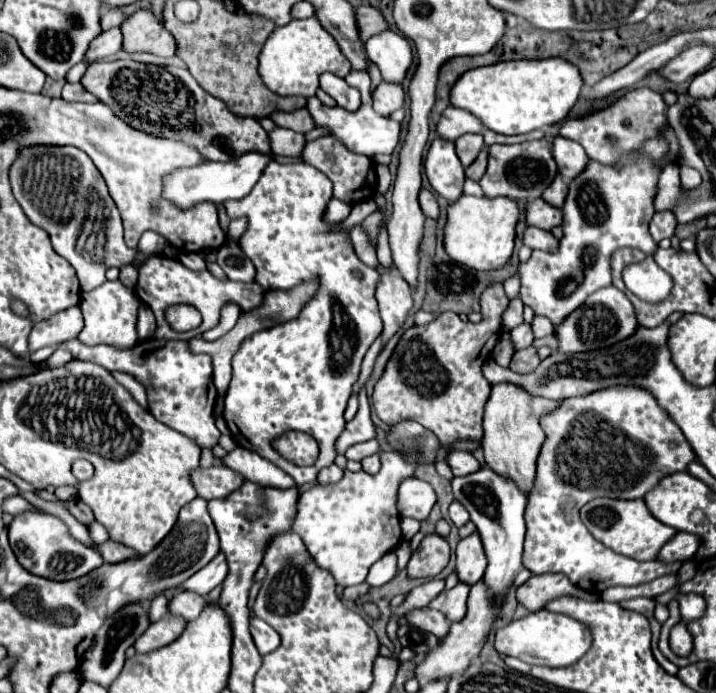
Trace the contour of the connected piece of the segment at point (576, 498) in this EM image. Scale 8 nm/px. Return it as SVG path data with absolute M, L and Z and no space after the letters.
M608 387L584 397L564 399L558 409L542 415L542 429L546 433L542 451L538 455L538 471L534 479L534 491L526 501L526 541L524 541L524 567L532 573L564 573L580 589L600 595L602 589L612 585L642 585L660 575L668 575L680 569L682 563L664 565L658 561L634 561L614 553L600 541L596 541L578 517L584 503L596 497L614 499L640 499L644 497L664 475L686 469L696 459L692 447L684 439L678 425L658 407L654 397L638 387Z

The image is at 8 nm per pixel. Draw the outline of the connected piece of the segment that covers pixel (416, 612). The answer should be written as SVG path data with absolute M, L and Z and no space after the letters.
M422 607L422 609L412 609L406 613L404 617L410 625L420 627L424 631L434 633L438 639L444 639L444 635L448 633L450 623L446 621L446 617L440 611L434 611L430 607Z

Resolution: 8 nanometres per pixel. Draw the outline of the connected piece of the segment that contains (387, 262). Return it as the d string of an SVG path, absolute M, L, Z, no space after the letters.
M386 218L378 233L378 261L386 269L392 269L392 257L390 257L390 247L388 247L387 223L388 219Z

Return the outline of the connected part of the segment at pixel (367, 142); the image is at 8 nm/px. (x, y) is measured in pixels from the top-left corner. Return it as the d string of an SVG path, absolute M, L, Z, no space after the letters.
M350 71L346 75L346 81L356 87L362 93L362 105L358 111L343 111L339 106L327 107L322 105L316 96L307 99L306 109L310 111L314 125L318 129L328 129L330 135L334 135L340 143L344 143L344 147L348 147L354 153L362 153L362 155L378 155L378 153L392 153L394 147L398 145L398 137L400 137L400 123L390 119L390 117L382 117L372 109L372 95L370 95L370 75L366 71Z

